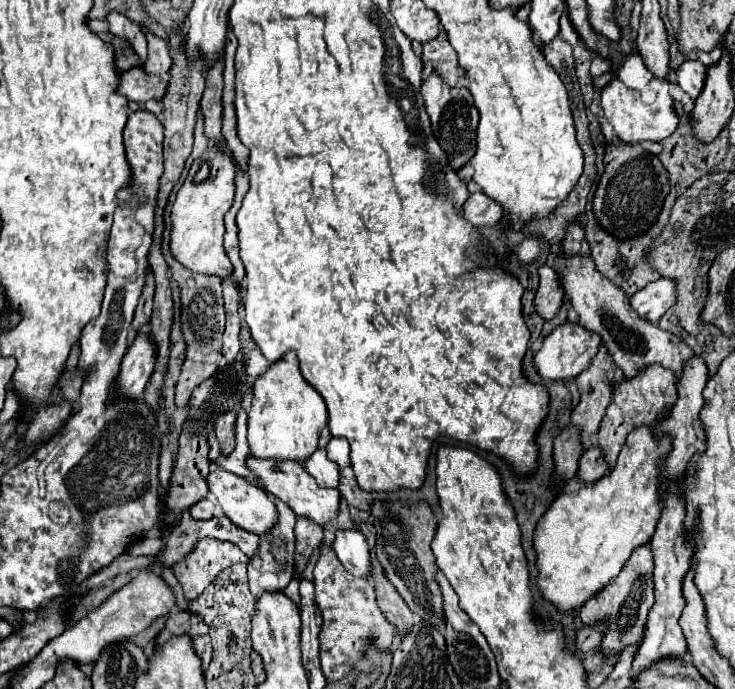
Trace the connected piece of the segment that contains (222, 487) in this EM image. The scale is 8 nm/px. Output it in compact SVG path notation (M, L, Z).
M211 469L211 473L207 475L207 487L215 495L219 507L223 509L223 513L237 527L241 527L245 531L253 531L257 535L265 535L265 531L269 531L269 527L273 527L273 519L277 519L275 503L265 491L261 491L251 481L247 481L247 479L243 479L235 473L229 473L225 469Z

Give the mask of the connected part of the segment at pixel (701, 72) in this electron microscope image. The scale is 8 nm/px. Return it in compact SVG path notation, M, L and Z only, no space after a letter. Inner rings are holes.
M685 61L677 69L677 83L691 99L697 99L697 95L701 93L705 77L707 77L707 67L699 61Z

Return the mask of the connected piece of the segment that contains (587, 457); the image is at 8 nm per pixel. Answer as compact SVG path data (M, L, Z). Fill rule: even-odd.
M593 445L587 451L583 451L583 455L579 459L579 473L577 473L583 483L591 483L591 481L599 479L601 475L605 475L607 471L609 471L609 465L605 461L601 447Z

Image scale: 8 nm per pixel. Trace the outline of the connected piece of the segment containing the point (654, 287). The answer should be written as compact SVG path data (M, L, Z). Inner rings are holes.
M661 277L659 281L649 283L631 297L631 307L643 317L657 323L663 313L677 303L677 283L675 279Z

